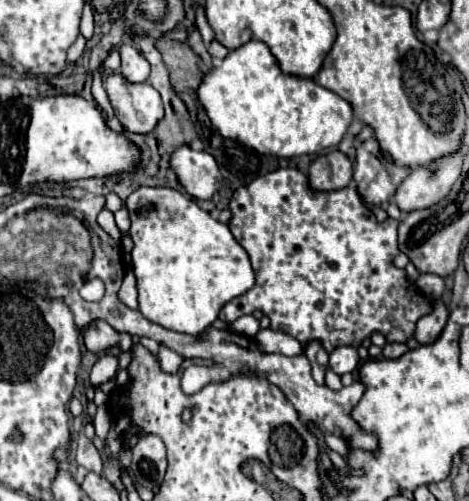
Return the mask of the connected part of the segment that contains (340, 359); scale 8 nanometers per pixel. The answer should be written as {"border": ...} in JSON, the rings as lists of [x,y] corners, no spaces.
{"border":[[[340,346],[330,354],[330,368],[338,376],[358,370],[358,366],[360,366],[360,358],[358,358],[356,348],[352,348],[352,346]]]}

